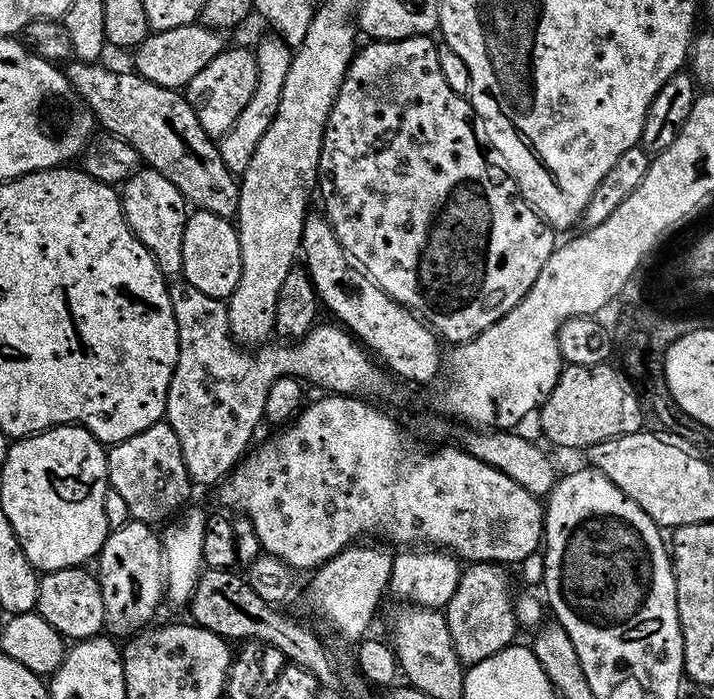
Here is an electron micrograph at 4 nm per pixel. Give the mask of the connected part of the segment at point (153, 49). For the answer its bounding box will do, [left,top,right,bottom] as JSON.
[133,23,230,91]

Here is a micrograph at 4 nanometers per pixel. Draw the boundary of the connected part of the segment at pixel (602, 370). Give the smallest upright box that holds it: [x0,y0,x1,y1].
[538,362,642,450]

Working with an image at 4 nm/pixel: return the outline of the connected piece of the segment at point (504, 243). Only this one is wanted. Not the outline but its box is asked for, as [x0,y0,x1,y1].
[318,35,554,346]

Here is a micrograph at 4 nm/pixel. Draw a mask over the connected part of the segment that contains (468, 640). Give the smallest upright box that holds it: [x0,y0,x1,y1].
[446,562,518,666]

